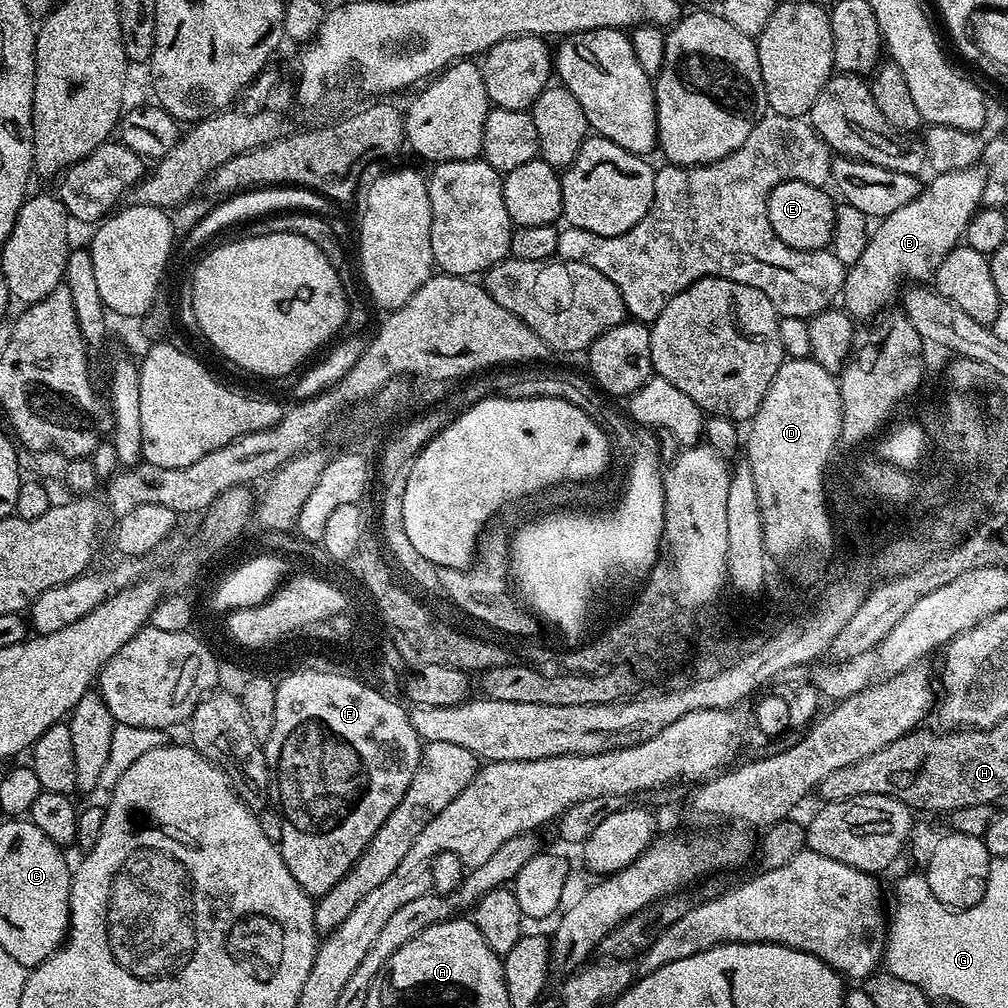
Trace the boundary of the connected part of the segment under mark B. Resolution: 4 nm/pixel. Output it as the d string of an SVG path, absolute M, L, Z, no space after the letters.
M980 166L933 175L932 184L925 183L914 202L906 202L902 210L894 210L894 214L883 217L877 223L880 225L871 229L862 258L845 271L844 311L857 321L868 320L878 315L895 296L897 299L905 282L931 281L946 254L961 243L972 215L981 207L984 177Z

